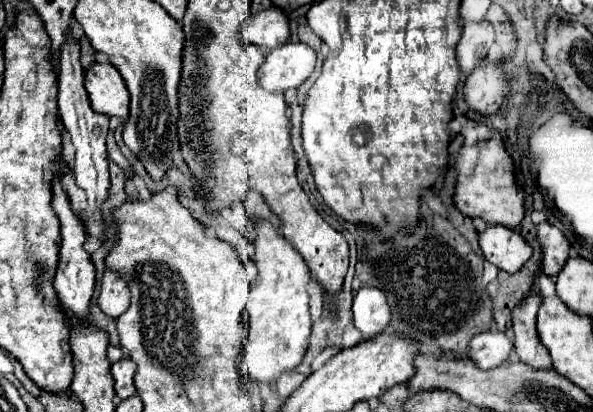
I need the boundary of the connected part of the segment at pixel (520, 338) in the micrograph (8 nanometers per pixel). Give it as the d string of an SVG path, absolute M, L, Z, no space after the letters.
M537 284L529 290L529 294L521 300L519 306L513 308L513 332L515 332L515 352L521 362L533 368L551 368L551 358L547 348L537 340L535 316L541 306L541 292Z

